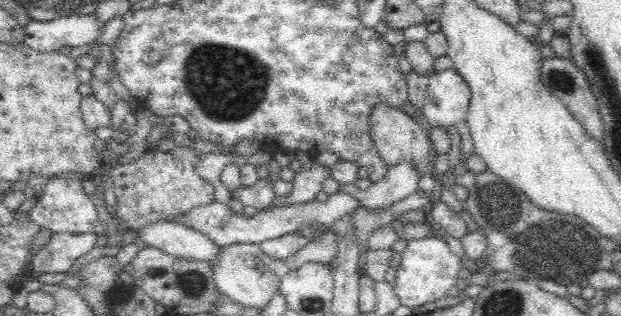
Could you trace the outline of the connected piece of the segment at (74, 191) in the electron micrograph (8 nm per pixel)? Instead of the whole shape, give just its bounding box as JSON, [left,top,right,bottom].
[27,174,99,234]

